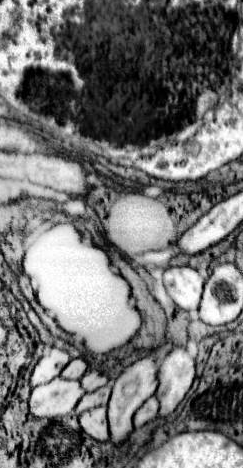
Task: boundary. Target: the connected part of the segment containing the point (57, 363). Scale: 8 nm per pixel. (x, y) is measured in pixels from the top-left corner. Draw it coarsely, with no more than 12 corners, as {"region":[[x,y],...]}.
{"region":[[47,349],[33,369],[31,387],[55,379],[69,361],[67,351]]}

